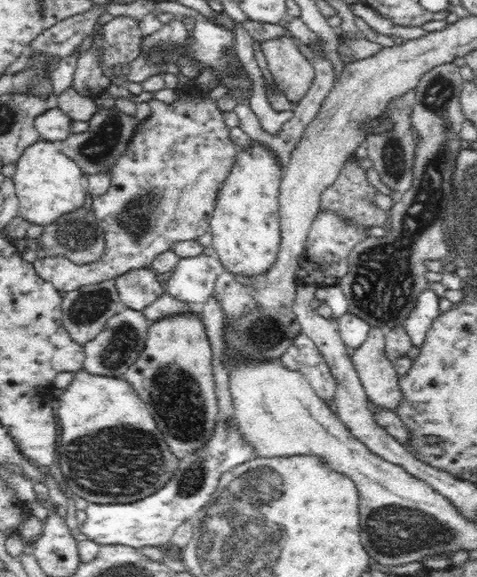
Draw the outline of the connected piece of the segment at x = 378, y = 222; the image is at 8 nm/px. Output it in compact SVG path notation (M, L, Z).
M356 156L350 157L347 165L340 170L339 179L323 191L320 209L335 210L344 218L360 224L386 227L389 212L374 203L377 190L368 183L365 169L358 164L358 160Z

